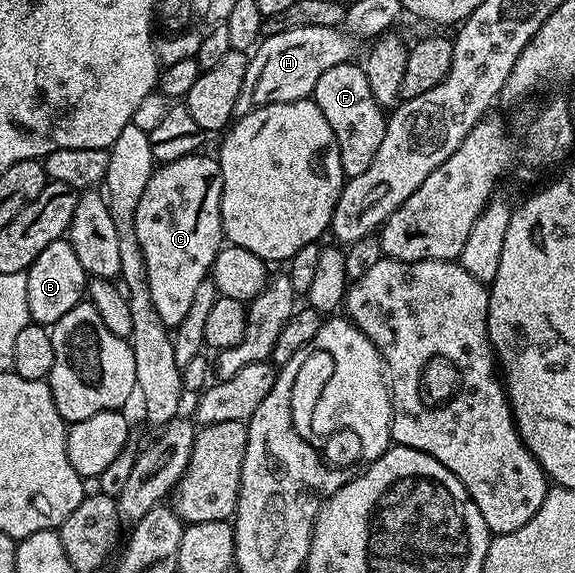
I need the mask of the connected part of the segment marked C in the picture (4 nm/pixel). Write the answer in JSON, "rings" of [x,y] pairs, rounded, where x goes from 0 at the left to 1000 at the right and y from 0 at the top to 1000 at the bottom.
{"rings":[[[350,265],[330,267],[304,281],[277,286],[250,328],[249,344],[237,361],[237,412],[249,435],[250,462],[256,468],[257,501],[263,503],[264,529],[290,571],[320,564],[327,534],[341,517],[341,501],[360,489],[370,471],[379,436],[390,426],[383,347],[386,346],[386,300],[377,272],[351,274]]]}

